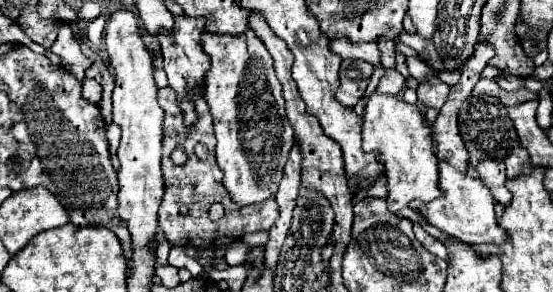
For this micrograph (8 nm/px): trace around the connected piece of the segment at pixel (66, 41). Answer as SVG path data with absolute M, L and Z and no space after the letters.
M60 25L58 39L50 49L52 49L52 53L56 53L60 57L62 69L66 69L68 73L74 73L74 77L78 77L78 81L84 81L86 69L92 65L92 61L80 51L80 45L72 37L70 25Z

